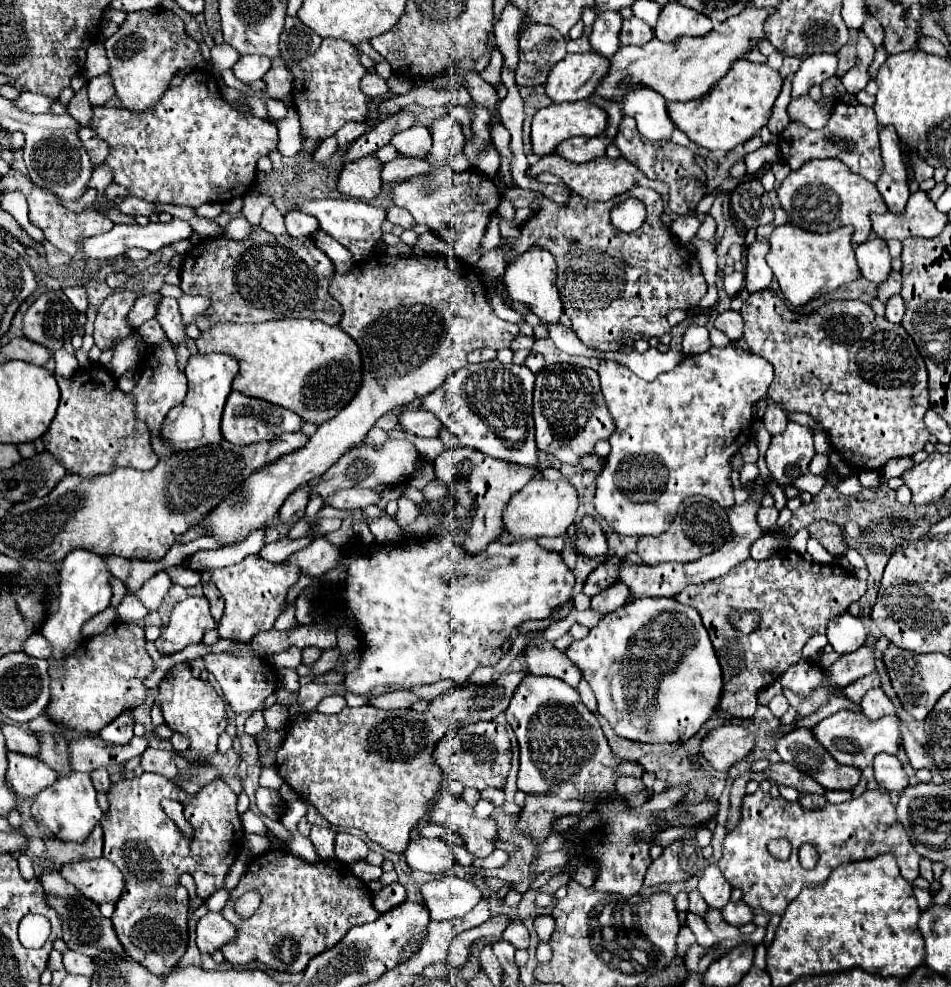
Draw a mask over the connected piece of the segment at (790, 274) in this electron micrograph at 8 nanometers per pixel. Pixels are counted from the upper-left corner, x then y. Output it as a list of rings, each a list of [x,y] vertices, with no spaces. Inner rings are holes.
[[[792,224],[778,226],[770,234],[770,252],[766,256],[766,262],[772,268],[784,298],[792,306],[802,306],[808,300],[854,282],[860,276],[852,246],[852,226],[842,226],[828,234],[812,234]]]

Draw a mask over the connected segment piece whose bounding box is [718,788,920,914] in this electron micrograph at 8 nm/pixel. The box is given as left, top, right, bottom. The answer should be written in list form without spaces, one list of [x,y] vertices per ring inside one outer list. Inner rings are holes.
[[[880,788],[864,790],[864,794],[858,798],[836,806],[826,804],[820,810],[806,810],[800,804],[786,802],[784,798],[772,798],[768,792],[756,790],[754,794],[742,798],[740,820],[724,836],[722,858],[718,860],[718,866],[732,886],[742,888],[742,900],[748,906],[762,906],[770,914],[782,914],[802,888],[826,882],[836,866],[874,858],[884,852],[890,852],[898,860],[902,878],[908,882],[918,878],[920,856],[910,844],[906,830],[900,826],[888,792]],[[772,838],[786,838],[792,844],[792,854],[788,860],[780,862],[768,854],[766,844]],[[802,844],[812,844],[818,850],[818,864],[814,870],[802,868],[798,860],[798,850]]]

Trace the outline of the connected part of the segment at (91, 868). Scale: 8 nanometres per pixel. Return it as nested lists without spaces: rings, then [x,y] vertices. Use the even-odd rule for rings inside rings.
[[[106,858],[70,862],[60,874],[96,904],[116,904],[126,886],[122,872]]]

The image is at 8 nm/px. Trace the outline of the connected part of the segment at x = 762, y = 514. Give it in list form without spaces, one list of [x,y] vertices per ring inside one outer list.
[[[770,506],[770,508],[760,508],[758,510],[758,524],[762,528],[770,528],[774,526],[778,520],[778,508],[776,506]]]

